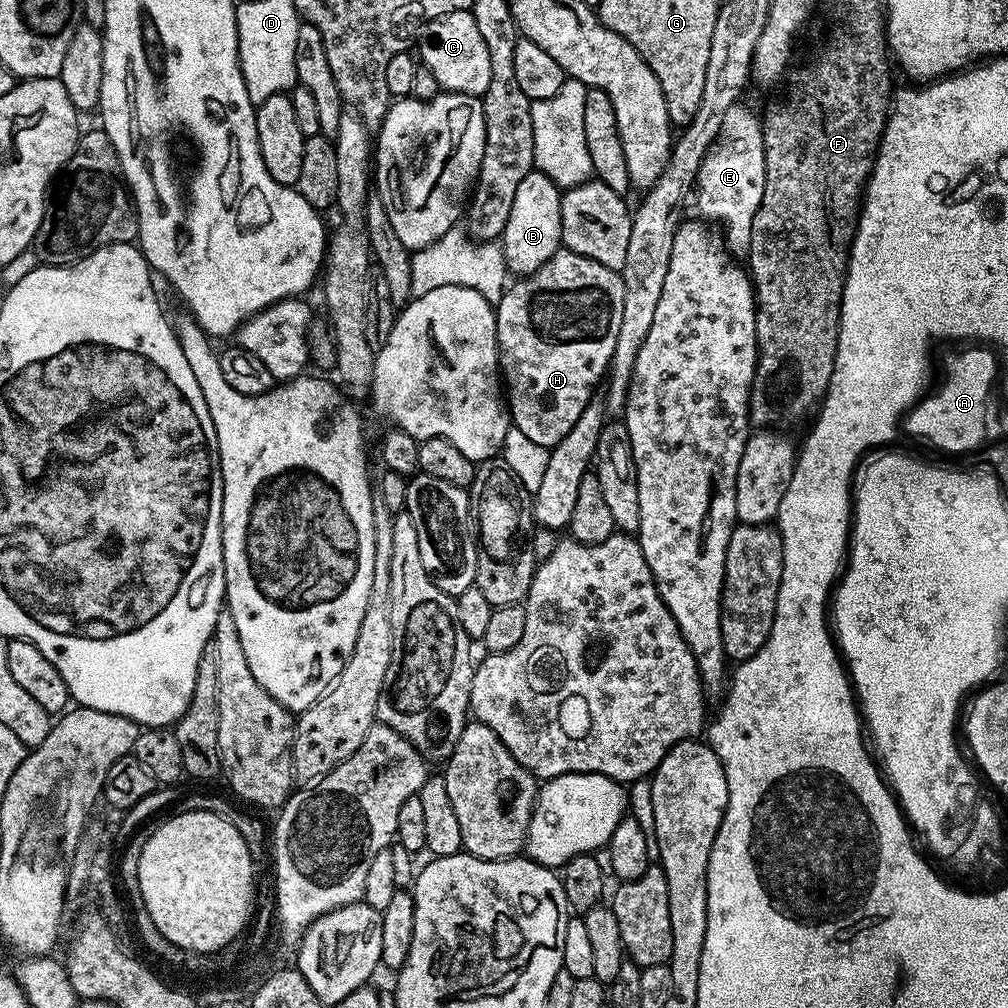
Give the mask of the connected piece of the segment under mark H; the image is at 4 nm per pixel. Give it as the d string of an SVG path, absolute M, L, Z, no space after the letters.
M567 250L555 252L536 272L532 272L526 278L517 279L515 283L505 287L504 297L500 299L499 304L495 305L496 348L500 352L500 371L502 384L506 389L506 407L515 428L522 430L522 434L526 434L526 438L538 442L538 446L546 446L550 450L555 444L562 442L562 438L566 438L566 434L570 434L574 422L578 422L582 410L586 410L586 406L597 395L598 389L605 379L608 364L611 363L614 354L614 342L618 342L618 330L622 330L624 283L617 269L607 268L582 254L574 254Z

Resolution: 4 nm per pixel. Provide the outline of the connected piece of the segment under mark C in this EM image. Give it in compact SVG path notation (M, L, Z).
M471 11L451 12L427 21L419 29L418 44L419 40L419 59L443 91L483 97L490 86L490 50L486 50L486 42L482 42L482 33L478 31L478 22L474 22Z

